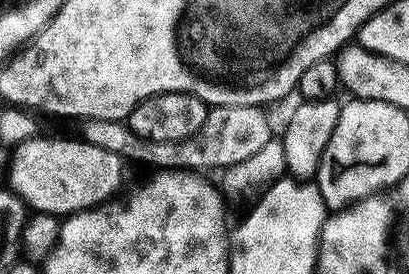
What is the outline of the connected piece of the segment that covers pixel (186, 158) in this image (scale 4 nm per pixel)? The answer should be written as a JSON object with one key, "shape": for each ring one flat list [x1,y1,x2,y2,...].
{"shape":[[215,105,204,119,204,127,196,131,186,141,149,141,130,130,129,124,122,121,95,121,86,119,81,122,81,140,92,147,112,151,127,162,139,161,142,165,155,165,155,170,185,169,187,171,206,171,218,169,225,171,236,163,256,155,264,143,272,139,269,129,267,110,260,105]]}

